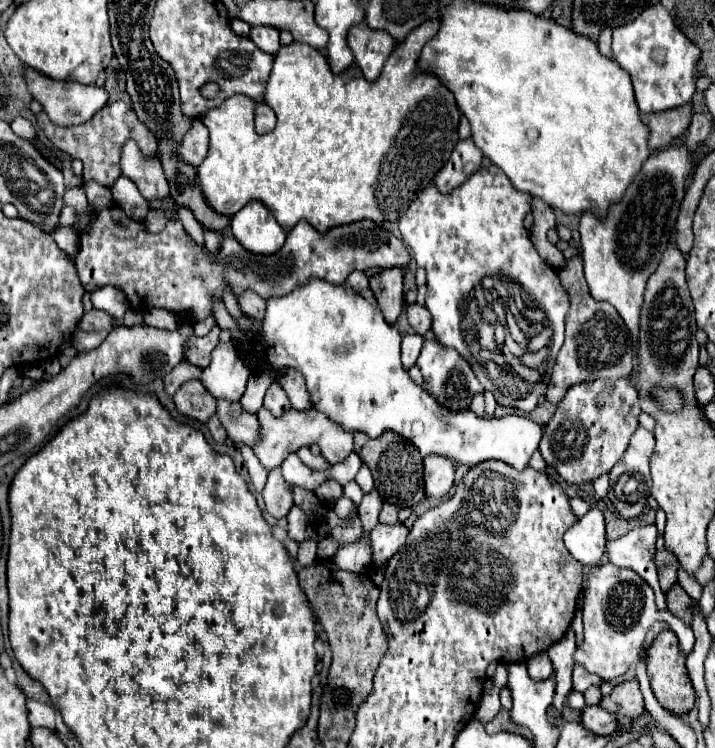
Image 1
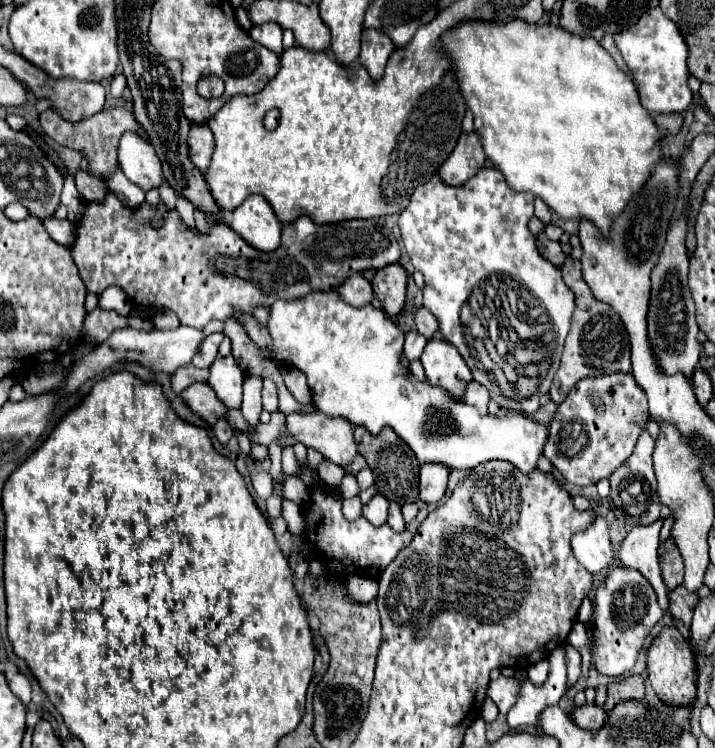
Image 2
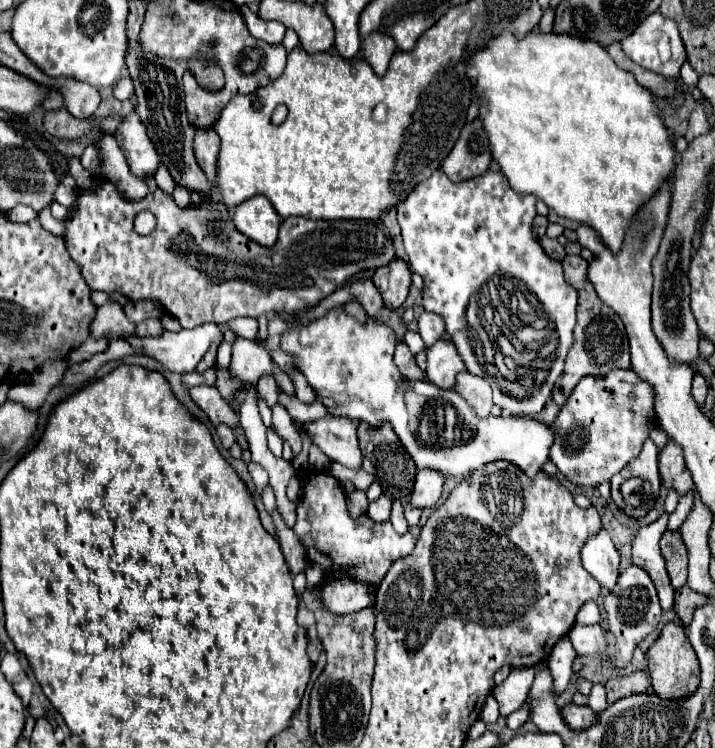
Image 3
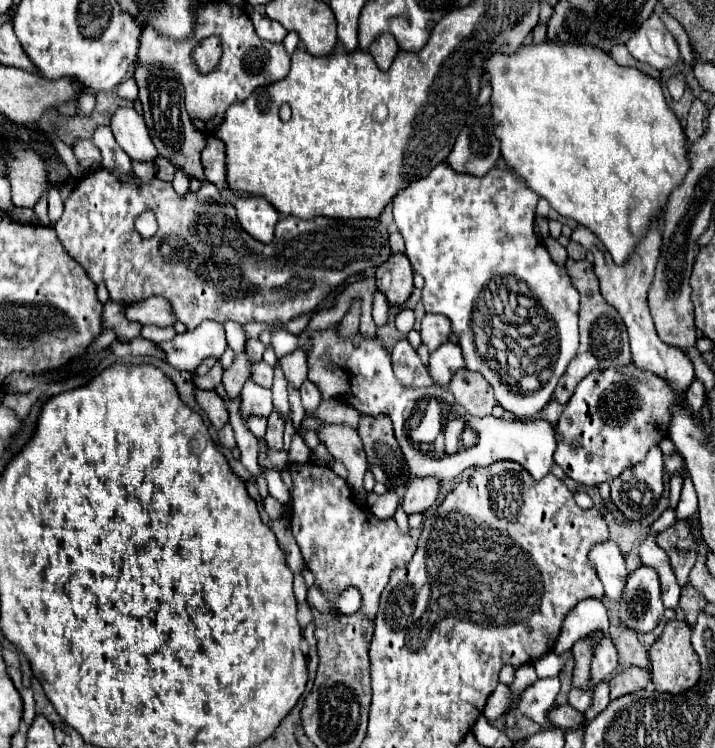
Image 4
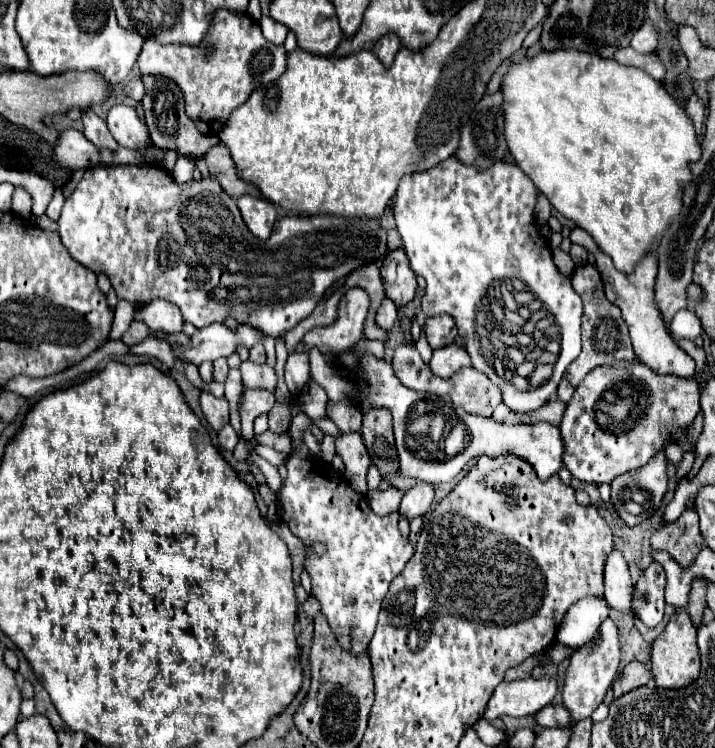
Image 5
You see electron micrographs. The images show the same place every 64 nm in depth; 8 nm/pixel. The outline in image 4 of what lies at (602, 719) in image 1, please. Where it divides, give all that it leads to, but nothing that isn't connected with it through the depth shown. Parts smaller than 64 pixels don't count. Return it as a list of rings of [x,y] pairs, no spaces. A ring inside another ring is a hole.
[[[570,704],[566,706],[556,706],[548,712],[548,720],[552,722],[552,726],[556,728],[562,728],[562,730],[572,730],[572,728],[578,728],[582,724],[582,714],[576,712]]]

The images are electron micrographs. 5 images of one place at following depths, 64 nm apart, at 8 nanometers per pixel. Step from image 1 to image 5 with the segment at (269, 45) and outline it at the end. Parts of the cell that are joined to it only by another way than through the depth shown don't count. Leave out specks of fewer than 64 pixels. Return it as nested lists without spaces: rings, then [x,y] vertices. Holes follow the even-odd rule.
[[[264,12],[264,16],[260,18],[260,28],[266,40],[270,40],[272,44],[282,44],[288,36],[288,28],[284,28],[284,24],[278,24],[276,20],[272,20],[272,16],[268,16],[268,12]]]

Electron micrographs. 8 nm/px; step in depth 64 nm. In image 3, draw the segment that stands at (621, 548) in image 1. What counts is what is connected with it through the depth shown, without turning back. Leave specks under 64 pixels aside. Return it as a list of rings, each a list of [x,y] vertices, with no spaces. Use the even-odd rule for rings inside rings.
[[[664,512],[656,522],[650,526],[644,526],[638,530],[638,536],[632,542],[632,560],[636,566],[642,566],[654,580],[654,586],[658,590],[660,606],[672,608],[674,598],[672,592],[676,592],[668,580],[668,570],[664,568],[664,556],[660,556],[660,536],[662,530],[668,526],[668,514]]]

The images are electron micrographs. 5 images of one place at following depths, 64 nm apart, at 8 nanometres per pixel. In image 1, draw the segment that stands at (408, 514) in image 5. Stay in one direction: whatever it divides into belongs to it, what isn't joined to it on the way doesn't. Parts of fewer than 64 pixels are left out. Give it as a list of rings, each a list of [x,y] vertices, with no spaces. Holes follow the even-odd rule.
[[[442,456],[424,458],[424,494],[444,498],[454,482],[454,464]]]

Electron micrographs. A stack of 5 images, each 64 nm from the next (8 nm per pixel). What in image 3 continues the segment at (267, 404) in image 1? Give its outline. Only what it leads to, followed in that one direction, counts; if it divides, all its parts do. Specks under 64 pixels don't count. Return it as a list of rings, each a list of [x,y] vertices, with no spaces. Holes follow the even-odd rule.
[[[262,376],[258,380],[258,384],[256,384],[258,392],[262,392],[262,396],[266,398],[268,404],[274,404],[276,402],[276,386],[278,384],[276,384],[276,380],[272,376]]]

